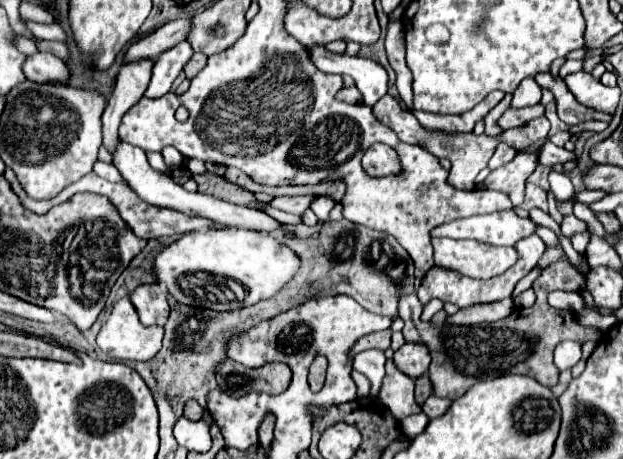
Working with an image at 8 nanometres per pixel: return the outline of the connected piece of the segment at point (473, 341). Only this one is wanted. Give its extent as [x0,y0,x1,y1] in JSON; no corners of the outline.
[398,260,602,400]

